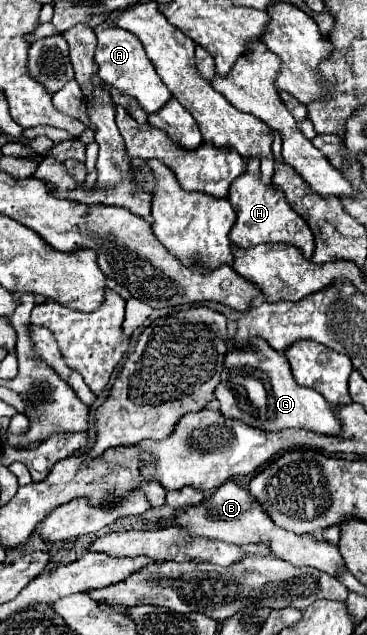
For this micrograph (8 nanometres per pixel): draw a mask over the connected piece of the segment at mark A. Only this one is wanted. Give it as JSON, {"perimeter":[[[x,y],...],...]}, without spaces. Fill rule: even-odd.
{"perimeter":[[[98,25],[94,31],[98,37],[98,47],[96,47],[96,55],[94,55],[94,63],[98,67],[98,77],[108,87],[116,87],[122,95],[134,97],[148,115],[162,109],[172,99],[172,93],[158,77],[158,73],[152,65],[152,61],[148,59],[140,39],[136,35],[132,35],[130,31],[124,31],[118,27]]]}

